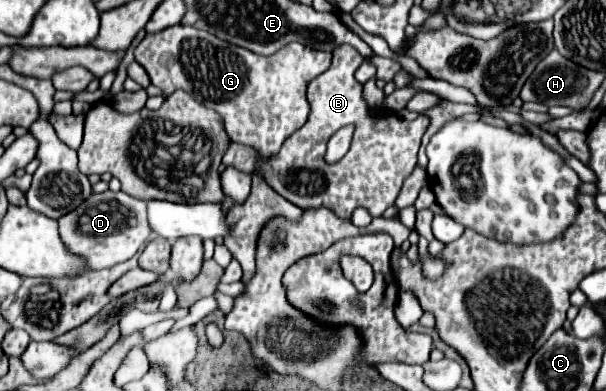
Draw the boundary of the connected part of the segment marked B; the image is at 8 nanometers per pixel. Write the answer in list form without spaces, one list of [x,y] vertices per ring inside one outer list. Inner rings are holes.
[[[338,45],[332,53],[334,53],[334,59],[332,59],[330,69],[308,83],[308,91],[306,91],[306,99],[310,103],[308,121],[294,135],[290,135],[284,141],[278,155],[274,155],[270,161],[264,163],[264,179],[284,199],[288,199],[290,203],[294,203],[302,209],[326,207],[332,213],[336,213],[340,219],[350,219],[354,209],[364,207],[372,217],[380,217],[388,207],[394,205],[404,179],[416,167],[416,161],[418,161],[416,155],[418,155],[420,139],[430,125],[430,117],[420,115],[414,121],[404,121],[398,115],[382,111],[382,109],[370,111],[362,99],[362,85],[354,79],[354,73],[362,65],[364,57],[350,45]],[[344,125],[356,125],[354,137],[352,137],[352,147],[350,147],[348,155],[342,157],[342,161],[338,161],[336,165],[326,165],[324,163],[326,143]]]

